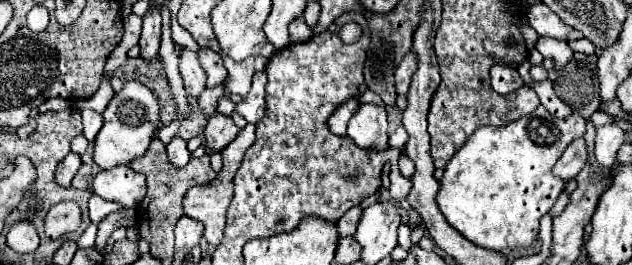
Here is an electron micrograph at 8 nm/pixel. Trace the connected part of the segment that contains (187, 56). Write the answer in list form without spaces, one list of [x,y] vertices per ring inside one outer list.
[[[183,48],[179,52],[179,72],[181,72],[187,94],[197,98],[199,92],[203,92],[203,88],[205,88],[205,70],[199,64],[197,52],[193,52],[189,48]]]

